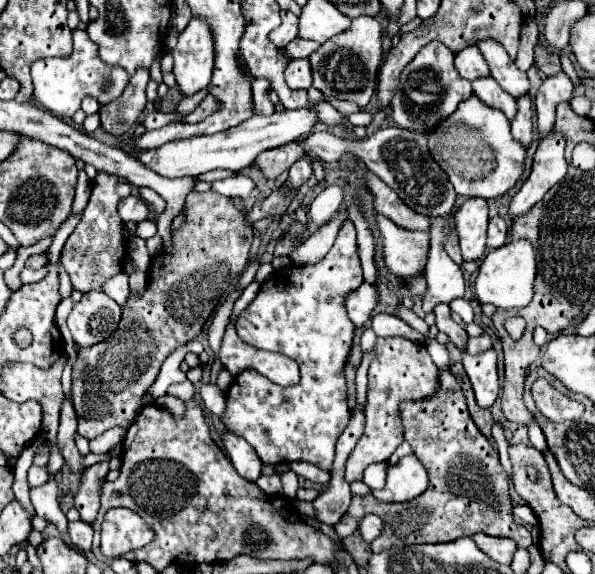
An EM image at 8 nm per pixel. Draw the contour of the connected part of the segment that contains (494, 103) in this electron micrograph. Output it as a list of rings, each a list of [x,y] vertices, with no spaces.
[[[478,78],[476,82],[472,82],[472,90],[474,96],[478,96],[486,106],[498,108],[506,114],[508,120],[514,120],[518,112],[516,100],[510,94],[504,94],[504,90],[500,90],[500,84],[494,82],[494,78]]]

